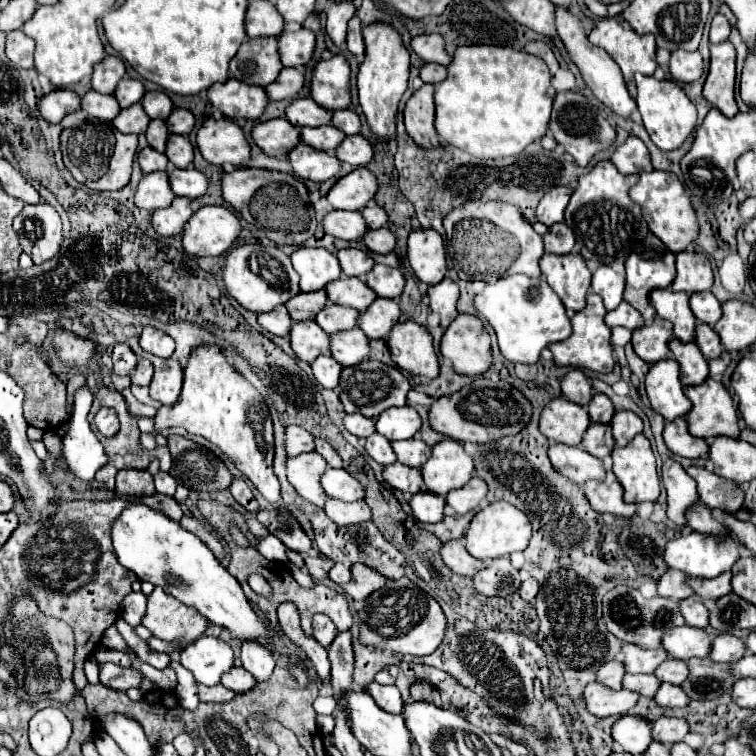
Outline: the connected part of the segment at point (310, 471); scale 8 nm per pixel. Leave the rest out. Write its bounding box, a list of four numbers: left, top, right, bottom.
[286,451,328,507]

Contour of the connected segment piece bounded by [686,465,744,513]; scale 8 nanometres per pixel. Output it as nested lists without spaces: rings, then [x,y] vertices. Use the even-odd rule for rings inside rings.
[[[688,467],[688,475],[698,483],[698,497],[710,509],[736,513],[744,503],[744,491],[728,479],[722,479],[704,467]]]

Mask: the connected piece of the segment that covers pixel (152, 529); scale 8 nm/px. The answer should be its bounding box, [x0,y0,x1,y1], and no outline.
[110,503,268,645]

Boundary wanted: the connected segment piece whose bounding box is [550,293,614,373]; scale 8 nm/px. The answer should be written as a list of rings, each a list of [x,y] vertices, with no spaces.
[[[588,293],[586,307],[578,311],[572,317],[572,335],[566,341],[552,343],[550,351],[554,355],[554,361],[558,367],[574,367],[574,369],[592,369],[600,373],[610,373],[614,369],[614,357],[612,357],[612,343],[610,343],[610,327],[604,323],[606,307],[602,303],[602,297],[596,293]]]

